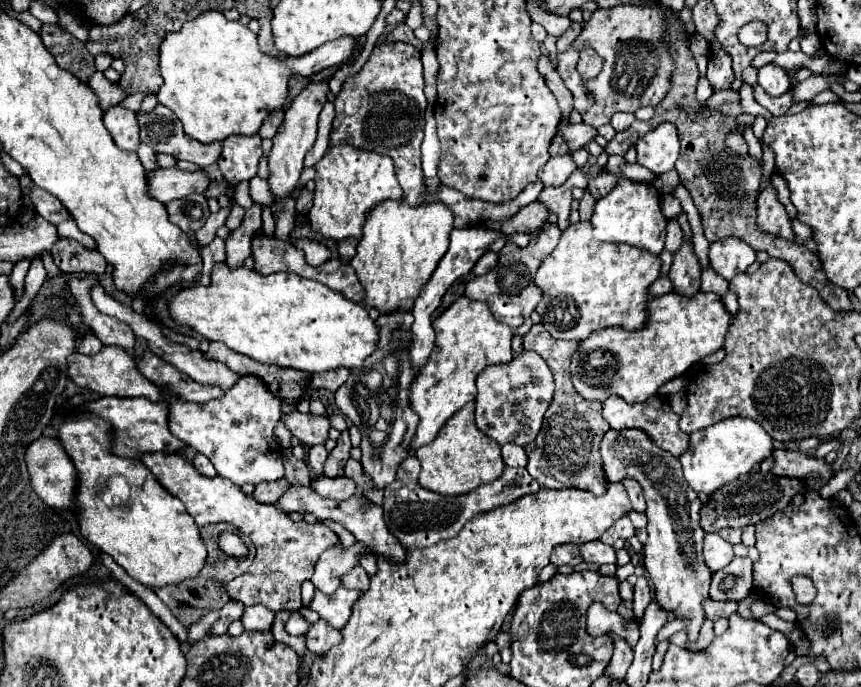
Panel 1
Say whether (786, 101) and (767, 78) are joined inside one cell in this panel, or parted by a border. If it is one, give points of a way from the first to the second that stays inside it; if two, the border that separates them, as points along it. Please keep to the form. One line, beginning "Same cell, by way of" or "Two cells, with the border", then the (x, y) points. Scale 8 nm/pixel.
Two cells, with the border (757, 84), (772, 97), (779, 97), (790, 90)

